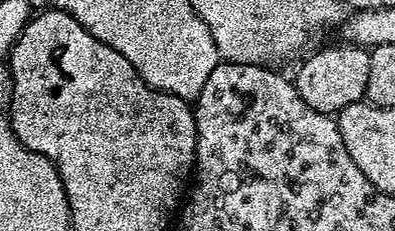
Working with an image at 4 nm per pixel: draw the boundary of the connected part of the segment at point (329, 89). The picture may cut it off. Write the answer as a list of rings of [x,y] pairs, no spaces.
[[[343,43],[341,47],[323,47],[315,51],[299,67],[299,72],[293,75],[297,93],[301,93],[301,101],[309,105],[309,109],[317,109],[321,113],[334,116],[341,109],[360,102],[367,94],[369,83],[369,50],[351,43]]]

